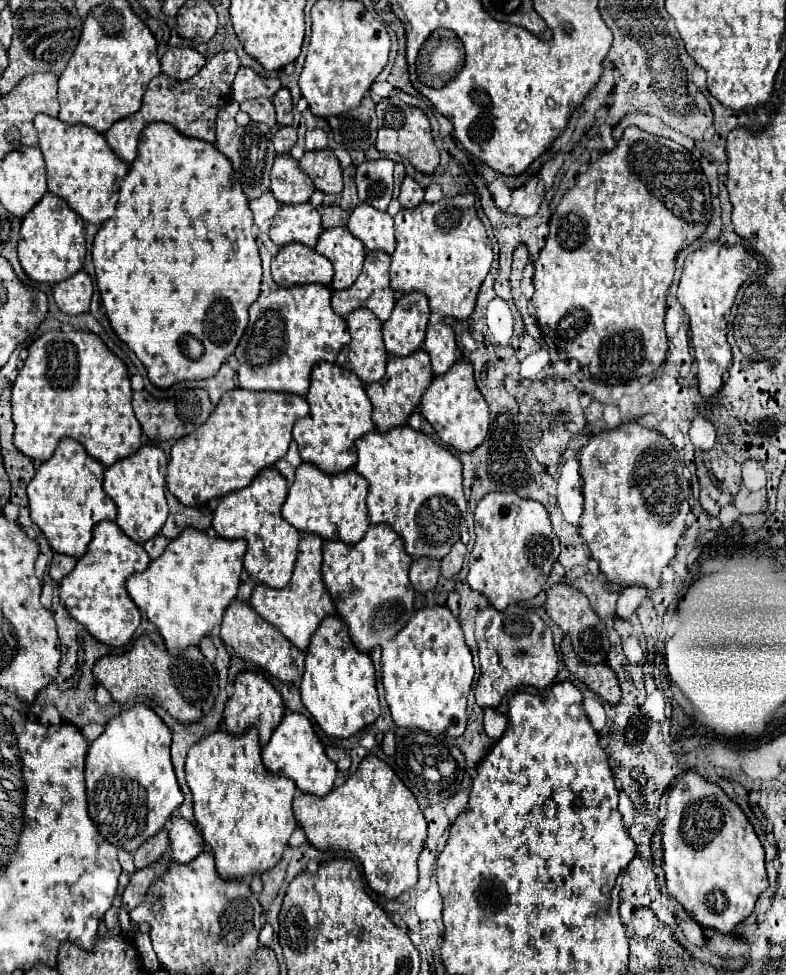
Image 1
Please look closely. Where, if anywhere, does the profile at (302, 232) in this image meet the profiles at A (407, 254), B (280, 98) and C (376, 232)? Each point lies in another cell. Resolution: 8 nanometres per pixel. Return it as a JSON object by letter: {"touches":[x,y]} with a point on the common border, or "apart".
{"A":"apart","B":"apart","C":"apart"}

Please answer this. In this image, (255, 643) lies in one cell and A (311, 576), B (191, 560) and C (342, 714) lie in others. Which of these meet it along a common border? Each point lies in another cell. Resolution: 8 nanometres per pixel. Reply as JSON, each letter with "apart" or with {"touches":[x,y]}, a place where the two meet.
{"A":{"touches":[276,628]},"B":{"touches":[224,611]},"C":{"touches":[304,659]}}

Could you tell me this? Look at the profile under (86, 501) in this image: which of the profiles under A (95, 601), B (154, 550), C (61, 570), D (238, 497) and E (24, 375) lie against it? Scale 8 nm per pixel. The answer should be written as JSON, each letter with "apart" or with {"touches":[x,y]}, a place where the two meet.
{"A":{"touches":[91,534]},"B":"apart","C":{"touches":[65,554]},"D":"apart","E":{"touches":[82,446]}}

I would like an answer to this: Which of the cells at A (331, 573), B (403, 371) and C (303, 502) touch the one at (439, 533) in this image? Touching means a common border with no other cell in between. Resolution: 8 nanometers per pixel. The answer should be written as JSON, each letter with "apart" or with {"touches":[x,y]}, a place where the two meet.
{"A":{"touches":[398,534]},"B":{"touches":[390,429]},"C":{"touches":[367,492]}}

